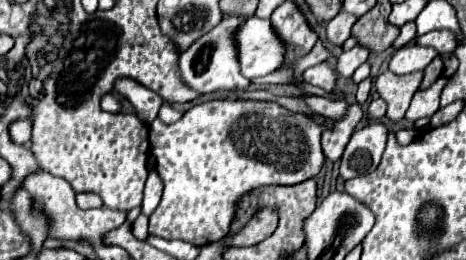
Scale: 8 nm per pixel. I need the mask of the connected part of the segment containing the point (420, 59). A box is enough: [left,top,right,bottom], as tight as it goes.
[390,42,438,74]

